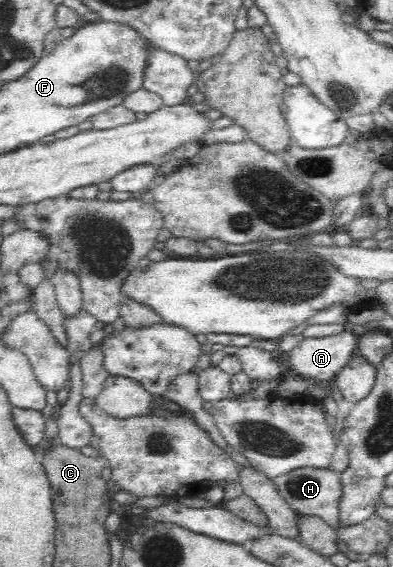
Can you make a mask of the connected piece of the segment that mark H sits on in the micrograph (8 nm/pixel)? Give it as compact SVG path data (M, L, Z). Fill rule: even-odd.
M302 468L282 474L273 480L283 500L299 515L318 516L337 534L340 528L339 500L341 473L329 469Z

